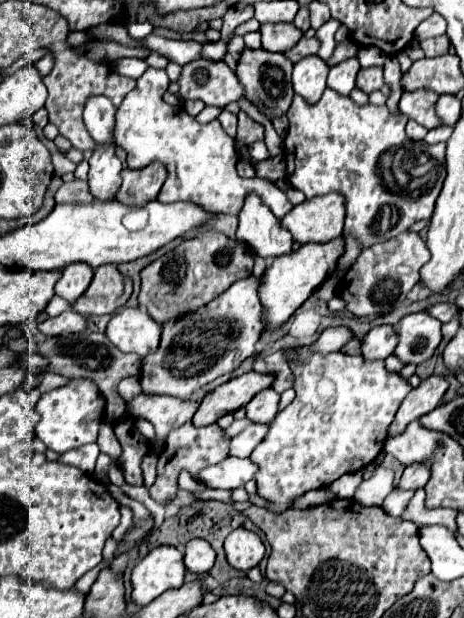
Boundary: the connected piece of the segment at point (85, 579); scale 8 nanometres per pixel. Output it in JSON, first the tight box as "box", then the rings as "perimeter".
{"box":[75,560,111,594],"perimeter":[[[103,560],[101,562],[101,566],[99,568],[93,568],[93,570],[89,570],[87,574],[83,574],[79,580],[77,580],[77,584],[75,584],[75,588],[79,590],[79,592],[83,592],[83,594],[87,594],[89,592],[89,588],[91,588],[91,584],[95,582],[95,578],[97,578],[97,574],[103,570],[103,568],[107,568],[111,562],[107,562],[107,560]]]}

